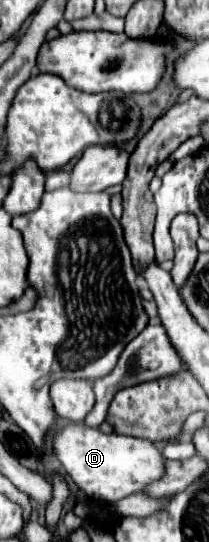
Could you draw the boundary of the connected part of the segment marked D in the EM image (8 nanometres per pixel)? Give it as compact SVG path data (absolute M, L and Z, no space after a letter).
M68 423L62 427L52 437L52 451L76 487L82 489L90 499L102 503L114 503L138 493L144 489L144 485L148 485L148 481L156 481L156 477L164 473L164 459L154 443L118 433L102 433L98 427L88 427L84 423Z

